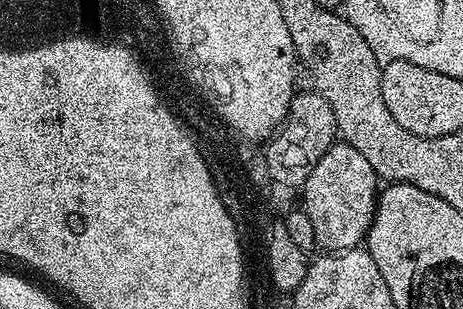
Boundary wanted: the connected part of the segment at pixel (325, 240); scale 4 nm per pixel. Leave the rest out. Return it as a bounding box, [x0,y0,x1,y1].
[301,142,377,254]

